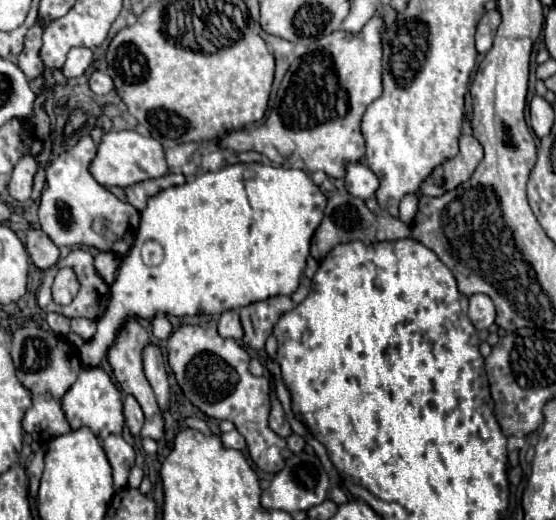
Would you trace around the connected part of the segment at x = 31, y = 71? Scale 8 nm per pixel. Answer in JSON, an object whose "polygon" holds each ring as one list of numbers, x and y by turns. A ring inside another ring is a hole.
{"polygon":[[29,30,24,39,24,48,18,56,18,66,27,80,35,80,43,72,43,62,39,60,39,44,41,44,43,30]]}

